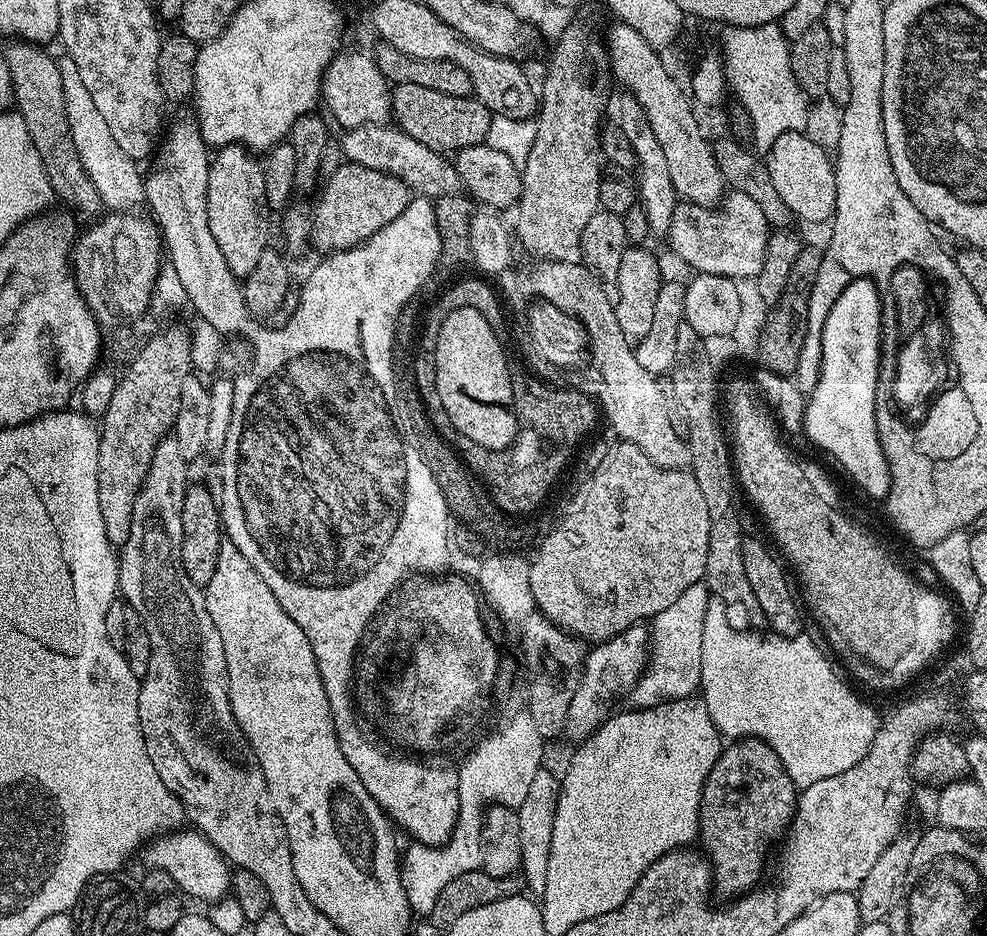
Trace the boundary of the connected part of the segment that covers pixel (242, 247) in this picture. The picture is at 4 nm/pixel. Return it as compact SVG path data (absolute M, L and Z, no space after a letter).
M225 144L223 148L215 153L216 157L211 157L210 163L206 168L206 191L204 194L204 205L206 206L206 214L210 222L210 234L214 234L214 242L218 242L218 250L222 250L222 258L226 258L226 266L230 266L230 270L237 278L248 276L254 270L254 266L258 266L258 258L262 258L262 254L270 247L268 240L268 224L264 221L264 212L266 213L266 205L264 203L264 166L258 159L255 160L253 153L249 149L238 144Z

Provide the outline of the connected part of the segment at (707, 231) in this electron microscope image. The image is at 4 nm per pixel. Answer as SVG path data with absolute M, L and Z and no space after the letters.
M729 191L723 197L722 209L716 212L700 204L677 203L672 221L666 233L672 252L684 264L693 268L693 273L727 276L732 281L738 278L757 277L763 269L767 256L770 225L766 214L746 194Z

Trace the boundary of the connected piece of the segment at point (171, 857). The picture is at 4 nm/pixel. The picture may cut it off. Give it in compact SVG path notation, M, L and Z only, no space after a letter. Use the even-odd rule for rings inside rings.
M173 830L161 834L143 849L142 857L149 869L164 870L173 878L175 887L185 897L217 902L230 892L230 865L207 838L195 830Z

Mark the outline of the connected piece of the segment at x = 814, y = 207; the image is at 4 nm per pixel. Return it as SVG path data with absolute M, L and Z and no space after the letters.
M787 131L774 140L764 158L767 173L788 211L806 222L829 221L836 209L835 167L829 153L814 144L804 132Z

